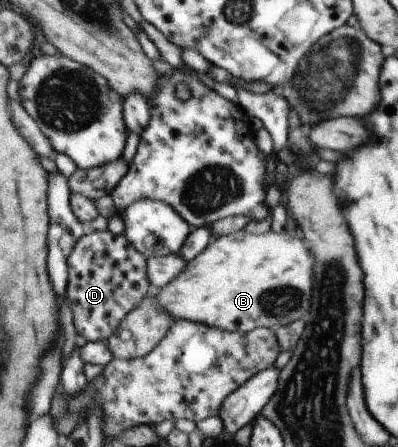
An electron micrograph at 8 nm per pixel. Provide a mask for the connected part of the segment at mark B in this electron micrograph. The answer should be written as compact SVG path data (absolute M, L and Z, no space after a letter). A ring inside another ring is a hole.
M286 229L263 234L238 230L213 239L198 257L186 264L178 277L153 294L158 295L159 303L175 321L190 320L245 334L259 327L277 329L309 317L314 265L312 251Z

